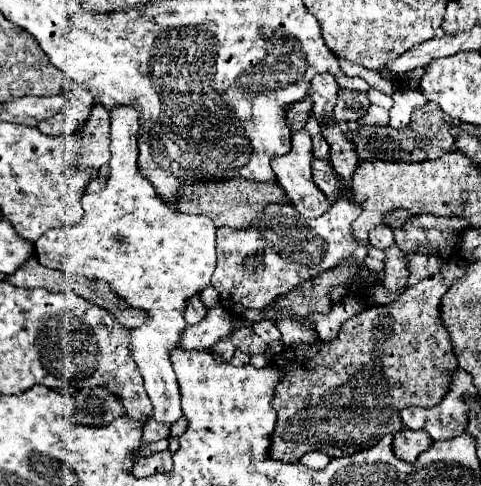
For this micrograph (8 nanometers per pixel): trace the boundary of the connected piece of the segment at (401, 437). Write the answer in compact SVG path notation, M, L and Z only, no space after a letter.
M400 430L394 436L394 454L404 462L416 462L416 458L432 446L432 436L424 434L424 430Z

